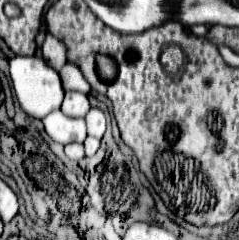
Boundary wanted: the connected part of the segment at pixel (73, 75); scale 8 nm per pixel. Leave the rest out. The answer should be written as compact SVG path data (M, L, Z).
M67 63L67 65L59 71L59 75L61 75L61 81L63 81L63 89L65 89L65 91L71 91L71 89L81 91L81 93L89 93L89 91L91 91L91 87L89 87L89 83L85 81L83 73L81 73L75 65Z

